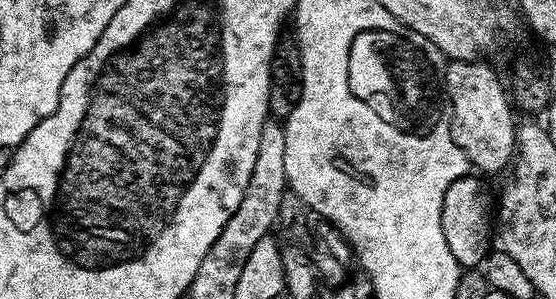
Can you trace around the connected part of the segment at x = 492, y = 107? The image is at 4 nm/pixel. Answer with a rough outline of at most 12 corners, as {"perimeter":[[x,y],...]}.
{"perimeter":[[486,60],[451,61],[451,140],[480,174],[512,164],[516,121]]}

